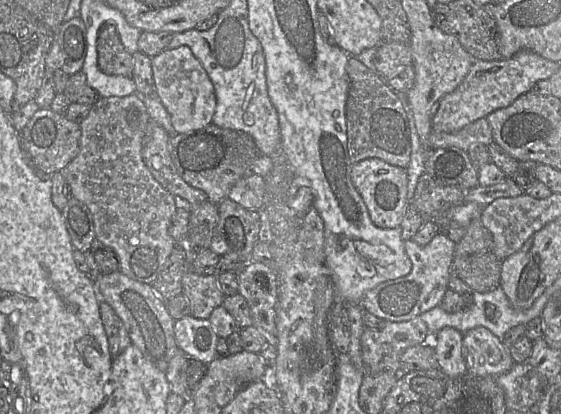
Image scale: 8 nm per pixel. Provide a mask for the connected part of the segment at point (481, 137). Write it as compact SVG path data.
M481 118L453 133L432 130L428 137L428 148L456 147L468 151L474 144L489 146L492 142L491 126L487 118Z

